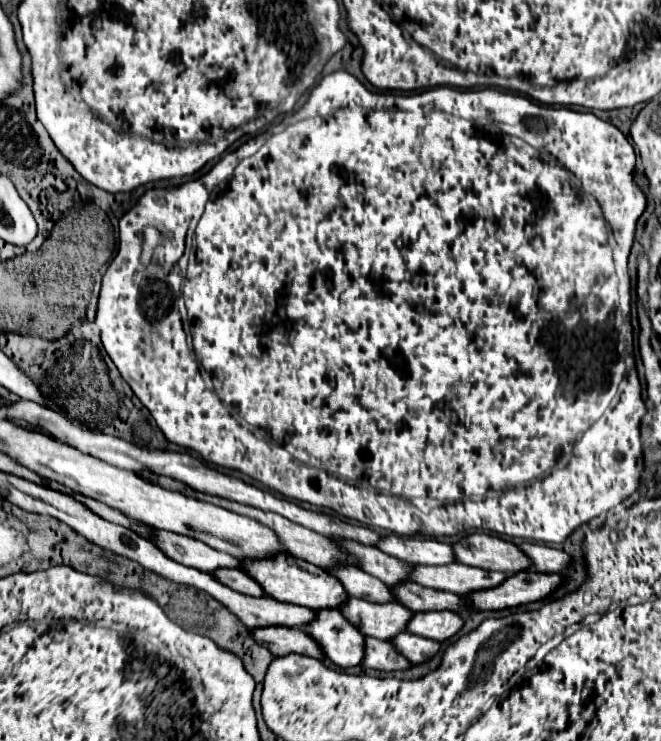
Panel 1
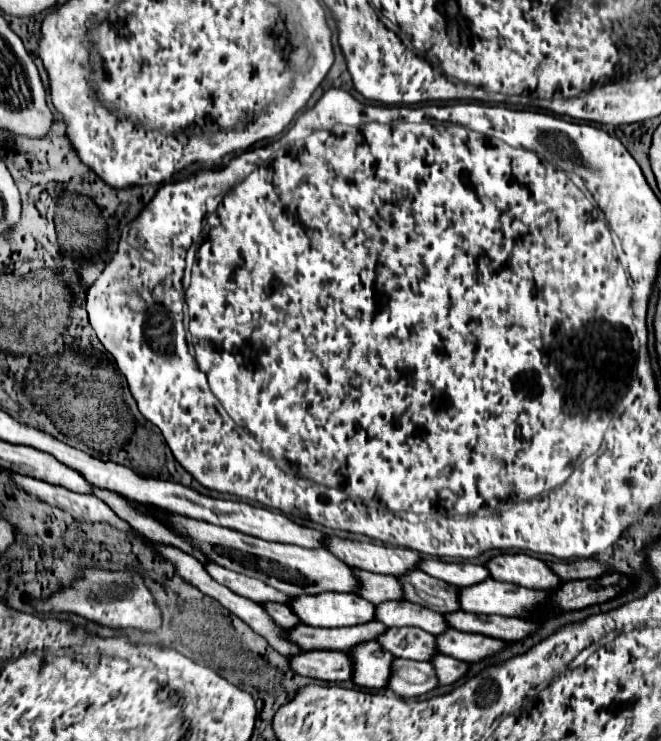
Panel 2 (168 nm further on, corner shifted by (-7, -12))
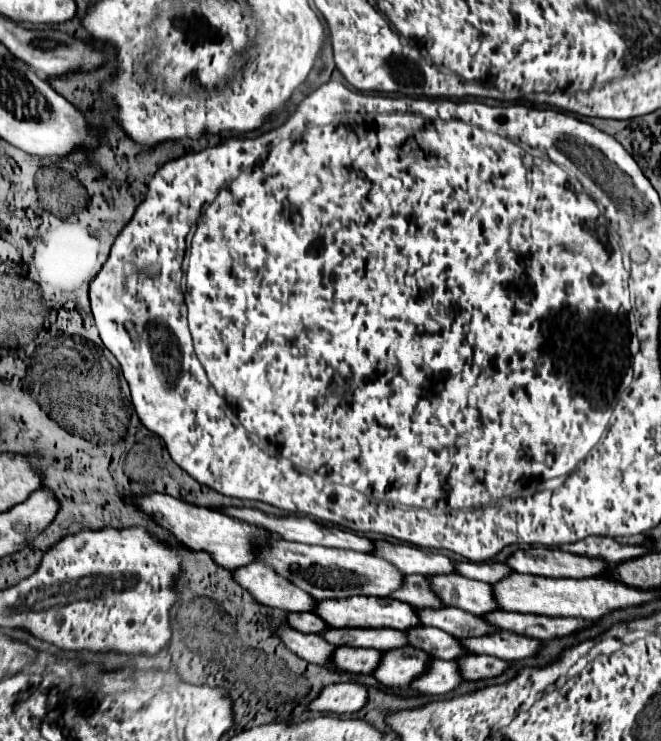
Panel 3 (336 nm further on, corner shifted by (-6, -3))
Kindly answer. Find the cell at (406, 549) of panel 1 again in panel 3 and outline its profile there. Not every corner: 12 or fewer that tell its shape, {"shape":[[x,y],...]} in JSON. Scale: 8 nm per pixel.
{"shape":[[456,561],[468,579],[496,583],[510,573],[504,563]]}

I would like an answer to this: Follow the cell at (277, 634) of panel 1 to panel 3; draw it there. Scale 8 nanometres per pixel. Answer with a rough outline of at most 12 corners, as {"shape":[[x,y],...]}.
{"shape":[[336,647],[332,665],[342,673],[368,675],[380,651]]}

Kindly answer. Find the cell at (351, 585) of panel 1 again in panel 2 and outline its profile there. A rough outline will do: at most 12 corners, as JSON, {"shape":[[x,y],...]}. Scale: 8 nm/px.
{"shape":[[383,602],[377,620],[389,628],[419,626],[433,636],[447,632],[443,614],[419,604]]}

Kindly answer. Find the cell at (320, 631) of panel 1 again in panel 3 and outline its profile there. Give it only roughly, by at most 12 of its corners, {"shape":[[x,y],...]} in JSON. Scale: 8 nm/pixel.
{"shape":[[416,647],[382,651],[372,673],[400,689],[422,675],[430,655]]}

